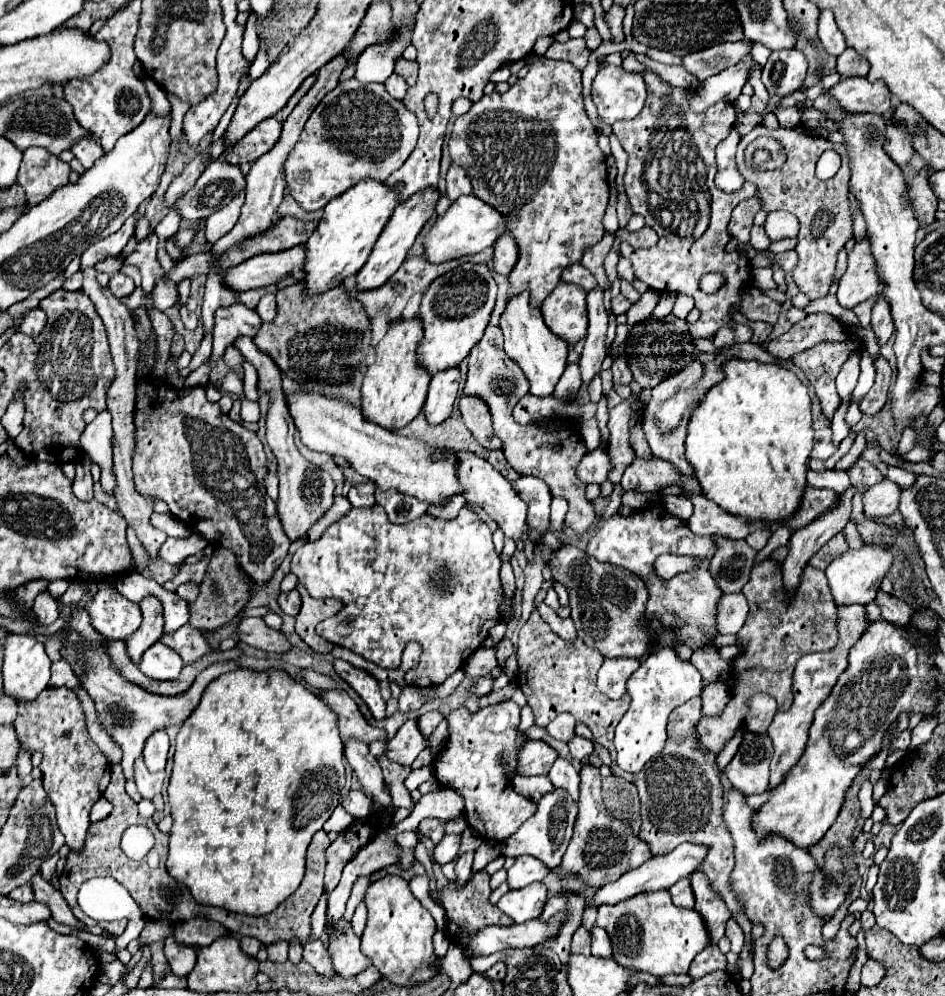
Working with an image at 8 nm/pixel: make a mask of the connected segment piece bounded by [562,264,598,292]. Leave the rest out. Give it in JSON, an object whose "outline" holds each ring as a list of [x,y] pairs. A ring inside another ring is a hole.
{"outline":[[[582,264],[568,266],[568,270],[564,270],[564,274],[562,274],[562,280],[580,286],[580,288],[586,290],[586,292],[590,292],[590,290],[594,290],[594,288],[598,286],[598,284],[596,284],[596,278],[594,278],[594,276],[590,274],[590,270],[586,270]]]}

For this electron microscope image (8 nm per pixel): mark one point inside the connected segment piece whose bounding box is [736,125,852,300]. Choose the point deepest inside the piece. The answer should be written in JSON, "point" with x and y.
{"point":[821,207]}

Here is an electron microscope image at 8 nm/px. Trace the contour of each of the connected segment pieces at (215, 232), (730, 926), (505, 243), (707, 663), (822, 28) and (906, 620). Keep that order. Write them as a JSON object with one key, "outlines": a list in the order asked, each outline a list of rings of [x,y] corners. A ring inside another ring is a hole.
{"outlines":[[[[244,190],[240,192],[238,198],[234,198],[228,206],[224,206],[222,210],[214,212],[208,220],[206,220],[206,240],[210,244],[214,244],[220,236],[224,236],[238,220],[240,216],[240,208],[244,204]]],[[[728,920],[728,924],[726,924],[726,938],[732,942],[732,952],[740,952],[742,950],[742,946],[744,946],[744,932],[742,932],[742,928],[736,924],[736,920]]],[[[500,236],[494,242],[494,256],[492,256],[492,268],[498,274],[508,274],[508,270],[512,270],[512,266],[516,264],[518,258],[518,250],[516,250],[516,242],[512,242],[512,238],[508,236]]],[[[714,648],[696,650],[692,654],[692,664],[702,674],[704,686],[712,684],[712,682],[718,682],[720,676],[722,676],[722,672],[730,670],[730,666],[732,666],[728,660],[722,660],[720,654],[718,654],[718,650],[714,650]]],[[[822,10],[820,18],[818,18],[818,40],[830,56],[838,56],[840,52],[846,50],[844,36],[840,34],[830,10]]],[[[878,590],[876,602],[880,604],[882,618],[886,622],[896,622],[896,626],[906,626],[906,628],[908,628],[908,624],[912,624],[914,610],[906,602],[902,602],[902,600],[894,598],[894,596],[888,596],[882,590]]]]}

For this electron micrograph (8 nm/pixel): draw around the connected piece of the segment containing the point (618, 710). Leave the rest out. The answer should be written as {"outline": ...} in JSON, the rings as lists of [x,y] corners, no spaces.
{"outline":[[[534,612],[530,620],[522,626],[520,638],[518,638],[518,684],[528,700],[528,706],[534,712],[534,724],[540,728],[546,728],[550,720],[554,720],[562,712],[570,712],[578,722],[584,722],[594,742],[608,748],[610,756],[616,760],[616,748],[614,748],[614,728],[626,714],[630,706],[630,696],[624,694],[620,700],[610,700],[608,696],[600,694],[596,688],[596,672],[602,666],[604,658],[598,650],[588,648],[580,638],[568,642],[560,636],[552,634],[548,626],[544,626],[542,618]]]}

